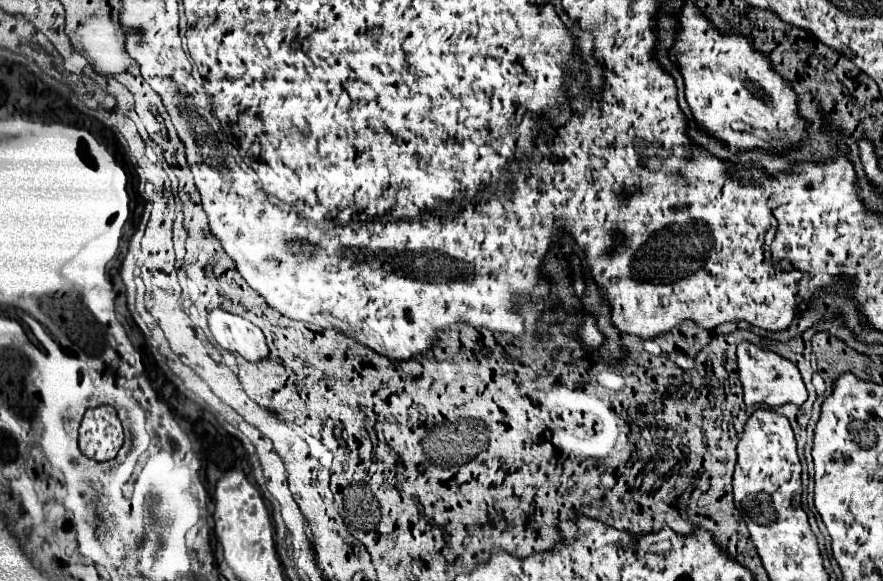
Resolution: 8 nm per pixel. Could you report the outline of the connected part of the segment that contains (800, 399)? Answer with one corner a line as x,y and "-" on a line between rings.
742,341
736,349
738,355
738,377
744,389
744,403
746,405
766,405
766,407
780,407
784,403
794,403
802,405
808,399
806,387
802,383
802,377
796,369
796,365
768,349
756,347
750,341

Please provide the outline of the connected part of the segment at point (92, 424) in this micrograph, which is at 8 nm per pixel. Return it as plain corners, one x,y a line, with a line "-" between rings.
110,405
88,409
80,425
80,451
96,461
110,461
118,455
124,433
116,411

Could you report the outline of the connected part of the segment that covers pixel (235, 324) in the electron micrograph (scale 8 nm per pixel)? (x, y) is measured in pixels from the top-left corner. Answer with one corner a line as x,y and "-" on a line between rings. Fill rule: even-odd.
214,309
208,317
208,323
216,343
226,351
234,351
252,363
270,359
264,333
250,321
222,309

